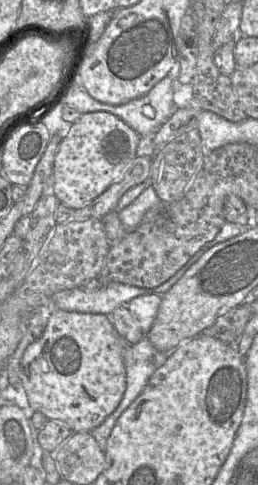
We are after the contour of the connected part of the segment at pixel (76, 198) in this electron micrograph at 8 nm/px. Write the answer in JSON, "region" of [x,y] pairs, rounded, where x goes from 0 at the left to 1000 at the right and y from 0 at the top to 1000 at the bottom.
{"region":[[[326,233],[225,301],[209,326],[205,386],[229,416],[283,433],[322,429],[407,396],[554,309],[554,285],[434,233]]]}

